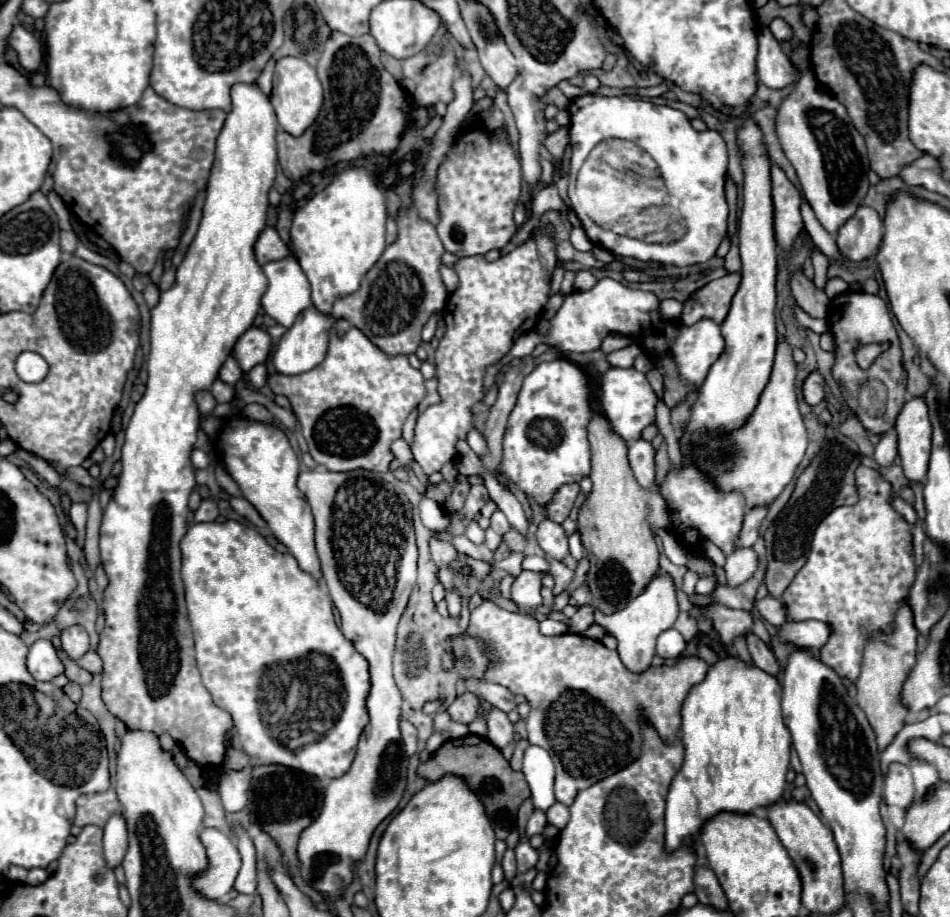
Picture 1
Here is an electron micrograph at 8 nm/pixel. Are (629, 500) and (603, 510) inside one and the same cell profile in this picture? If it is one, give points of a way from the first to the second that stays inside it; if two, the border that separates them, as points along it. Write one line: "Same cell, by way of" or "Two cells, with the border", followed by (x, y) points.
Same cell, by way of (616, 501)

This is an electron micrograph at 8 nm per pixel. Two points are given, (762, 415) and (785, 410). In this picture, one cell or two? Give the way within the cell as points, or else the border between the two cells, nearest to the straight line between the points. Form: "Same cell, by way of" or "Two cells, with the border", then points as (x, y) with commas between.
Same cell, by way of (774, 415)

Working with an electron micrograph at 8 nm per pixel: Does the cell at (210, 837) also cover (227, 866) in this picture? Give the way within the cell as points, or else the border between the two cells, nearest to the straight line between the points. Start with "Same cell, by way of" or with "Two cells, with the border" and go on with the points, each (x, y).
Same cell, by way of (228, 851)

